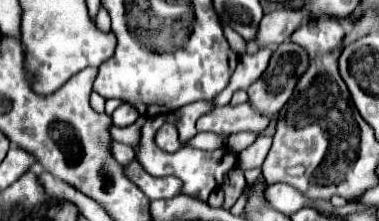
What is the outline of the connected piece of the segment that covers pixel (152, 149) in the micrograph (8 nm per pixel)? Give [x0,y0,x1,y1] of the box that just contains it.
[134,115,236,201]

